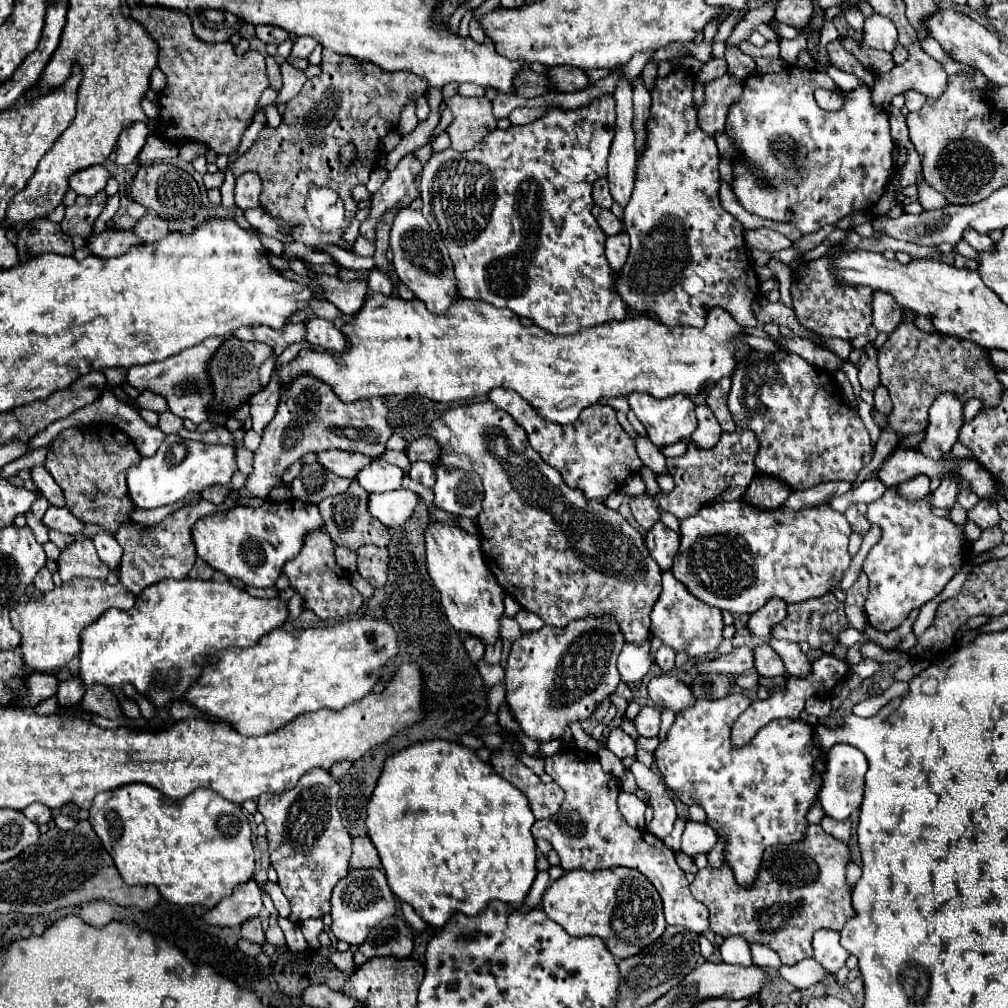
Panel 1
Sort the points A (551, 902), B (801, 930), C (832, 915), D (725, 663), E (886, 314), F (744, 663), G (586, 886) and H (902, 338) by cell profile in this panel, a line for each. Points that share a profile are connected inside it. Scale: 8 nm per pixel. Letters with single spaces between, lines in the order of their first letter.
A G
B C
D F
E
H

